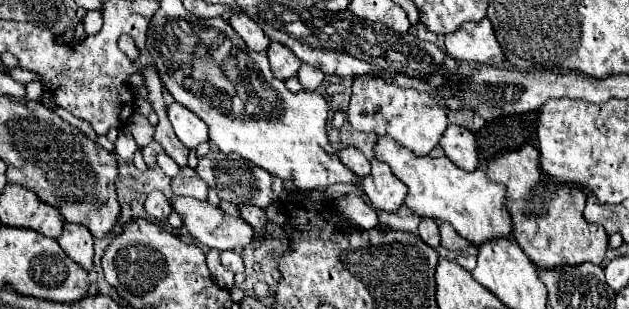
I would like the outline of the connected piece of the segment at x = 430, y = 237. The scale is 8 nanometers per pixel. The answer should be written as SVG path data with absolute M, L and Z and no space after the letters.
M421 218L419 236L421 236L421 240L427 242L431 248L437 248L437 246L439 246L439 228L437 228L435 220L431 220L431 218Z

